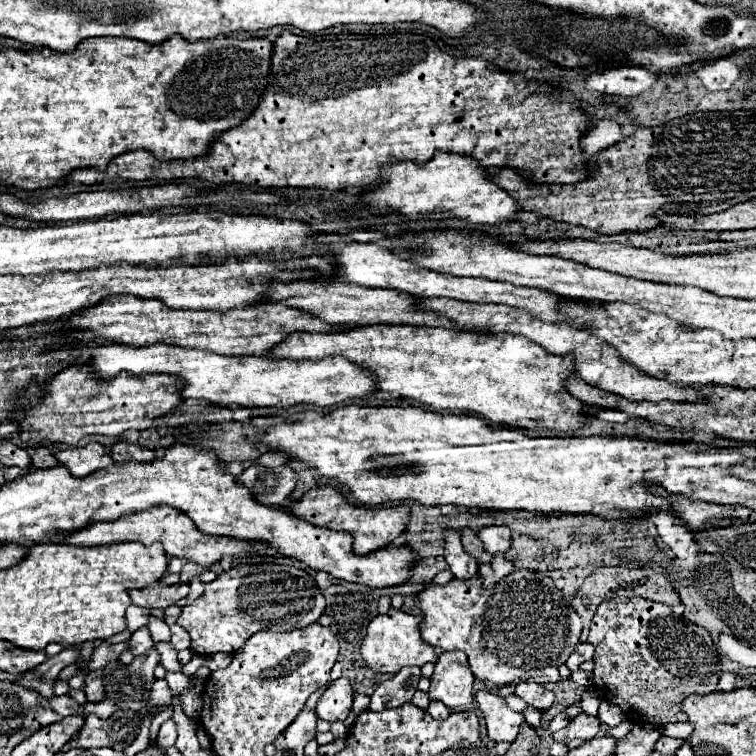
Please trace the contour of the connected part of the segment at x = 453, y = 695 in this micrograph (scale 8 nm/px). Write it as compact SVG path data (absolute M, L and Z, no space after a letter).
M460 650L442 652L430 678L428 698L438 700L448 708L466 706L472 702L474 674L468 666L468 658Z

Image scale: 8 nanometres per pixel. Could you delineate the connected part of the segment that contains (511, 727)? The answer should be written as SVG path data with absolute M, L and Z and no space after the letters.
M478 692L476 702L486 718L486 728L488 728L490 740L514 742L520 732L520 726L524 724L524 716L510 710L506 706L504 698L494 696L490 692Z

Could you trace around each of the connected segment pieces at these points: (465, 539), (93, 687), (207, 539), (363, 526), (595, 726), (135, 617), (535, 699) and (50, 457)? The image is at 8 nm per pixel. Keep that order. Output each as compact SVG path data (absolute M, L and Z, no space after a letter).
M468 526L462 528L462 544L464 544L466 552L472 554L478 562L490 562L492 556L484 550L484 544L482 544L482 540L478 538L478 534L476 534L474 530L470 530Z
M92 670L84 678L84 694L88 702L102 702L104 700L104 672L102 670Z
M152 506L150 510L142 510L142 512L132 512L126 514L118 520L112 522L92 522L90 526L76 530L72 534L66 534L64 544L70 546L102 546L102 544L118 544L118 542L142 542L146 546L150 546L152 542L162 542L164 552L168 556L176 556L176 558L188 558L200 566L210 566L214 562L218 562L222 556L230 554L230 556L246 556L250 554L250 550L254 548L252 542L242 542L242 540L234 540L234 538L224 538L224 536L206 536L202 534L194 522L180 510L172 508L172 506Z
M332 486L312 488L310 492L304 494L302 500L290 504L290 510L296 516L308 520L314 526L350 532L354 536L354 552L362 554L362 556L376 552L376 550L382 550L390 542L394 542L406 530L406 522L410 518L410 506L406 506L406 504L402 504L402 506L382 506L382 508L354 506L342 496L342 492L338 488L332 488Z
M580 712L576 718L572 718L572 722L554 732L554 740L556 742L562 742L562 744L568 744L572 738L580 738L580 740L592 740L598 732L600 732L600 718L598 716L588 716L584 712Z
M130 606L128 612L126 612L126 622L128 622L128 630L130 632L136 632L138 628L146 626L148 624L148 618L150 618L150 610L148 608L140 608L140 606Z
M520 682L514 690L516 696L520 696L528 706L536 708L536 710L548 710L554 702L554 692L550 692L548 688L544 688L542 684L536 682Z
M36 448L34 456L30 458L34 468L54 468L58 466L58 460L54 458L54 454L48 448Z

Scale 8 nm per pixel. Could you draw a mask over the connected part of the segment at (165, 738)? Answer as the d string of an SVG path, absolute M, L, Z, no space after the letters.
M168 720L162 724L158 738L156 738L156 744L160 746L160 750L168 750L170 746L176 744L176 722L174 720Z

